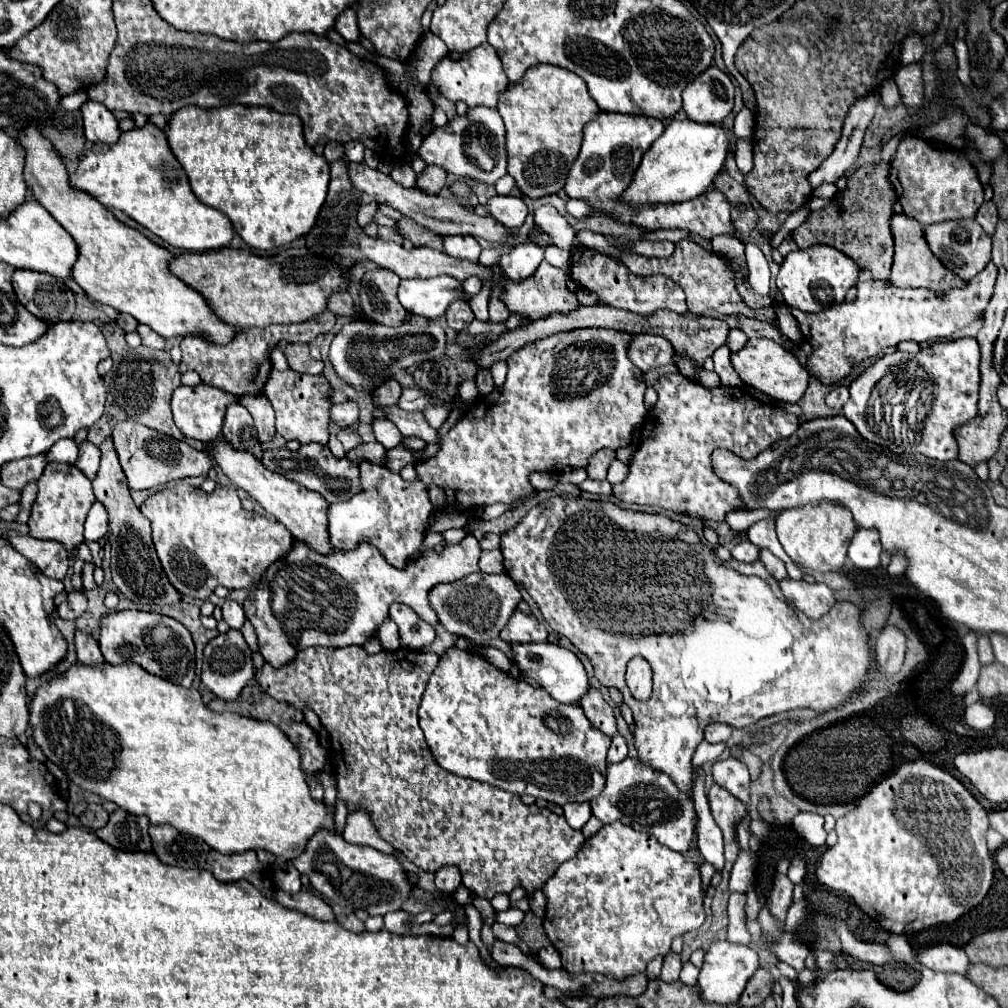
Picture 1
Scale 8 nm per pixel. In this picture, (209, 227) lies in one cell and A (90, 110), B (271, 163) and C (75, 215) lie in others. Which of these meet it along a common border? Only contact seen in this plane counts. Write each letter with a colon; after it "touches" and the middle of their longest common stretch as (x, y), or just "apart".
A: touches (105, 142)
B: touches (190, 185)
C: touches (86, 193)

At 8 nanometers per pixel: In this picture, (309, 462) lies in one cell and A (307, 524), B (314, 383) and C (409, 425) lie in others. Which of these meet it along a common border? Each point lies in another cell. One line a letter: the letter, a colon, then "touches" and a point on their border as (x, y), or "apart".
A: touches (293, 481)
B: touches (314, 442)
C: apart

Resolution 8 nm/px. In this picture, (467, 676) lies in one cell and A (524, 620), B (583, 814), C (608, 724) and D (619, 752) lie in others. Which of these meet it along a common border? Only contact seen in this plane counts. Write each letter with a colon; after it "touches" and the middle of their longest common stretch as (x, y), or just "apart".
A: apart
B: touches (575, 801)
C: touches (592, 723)
D: touches (607, 751)

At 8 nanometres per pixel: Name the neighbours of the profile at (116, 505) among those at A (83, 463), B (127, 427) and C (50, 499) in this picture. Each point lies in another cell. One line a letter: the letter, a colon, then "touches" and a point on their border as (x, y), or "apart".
A: touches (99, 461)
B: touches (120, 463)
C: touches (93, 490)

